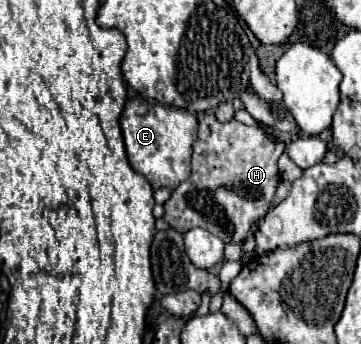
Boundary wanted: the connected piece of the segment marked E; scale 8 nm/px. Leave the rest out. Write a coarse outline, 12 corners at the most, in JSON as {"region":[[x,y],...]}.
{"region":[[133,98],[121,114],[131,168],[155,190],[189,176],[197,118]]}

